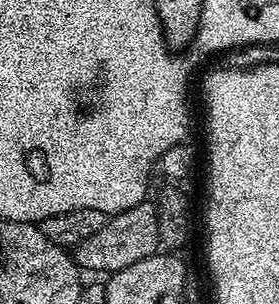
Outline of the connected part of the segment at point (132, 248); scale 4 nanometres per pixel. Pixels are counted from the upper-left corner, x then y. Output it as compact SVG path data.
M144 202L124 212L108 215L105 226L101 226L97 234L85 238L85 242L81 242L73 249L75 263L86 271L88 268L91 272L110 274L125 270L125 266L133 266L133 262L141 262L141 258L156 255L161 248L157 230L158 221L156 205L151 202Z

